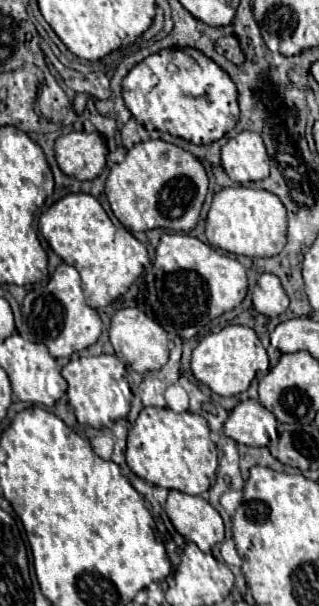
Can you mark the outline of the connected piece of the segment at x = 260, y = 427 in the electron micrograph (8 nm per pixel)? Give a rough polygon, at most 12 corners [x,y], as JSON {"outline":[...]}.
{"outline":[[240,401],[224,433],[266,447],[278,421],[260,401]]}

